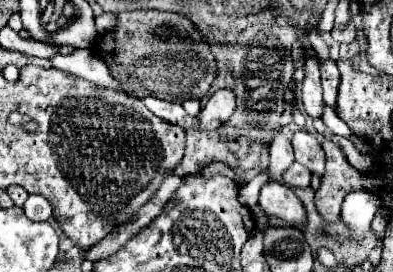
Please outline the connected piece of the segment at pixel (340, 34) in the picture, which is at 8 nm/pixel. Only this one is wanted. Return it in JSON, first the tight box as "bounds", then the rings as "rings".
{"bounds":[333,23,357,43],"rings":[[[347,23],[347,25],[343,25],[343,27],[335,27],[335,29],[333,29],[333,37],[335,37],[339,43],[351,43],[351,41],[355,39],[355,33],[357,33],[357,29],[355,29],[353,23]]]}

